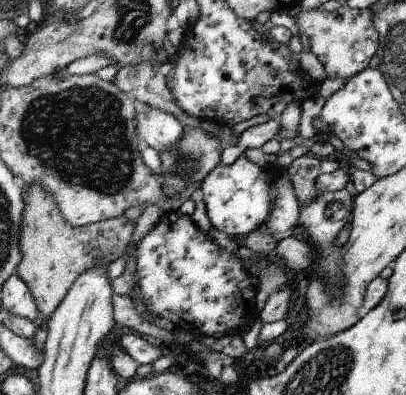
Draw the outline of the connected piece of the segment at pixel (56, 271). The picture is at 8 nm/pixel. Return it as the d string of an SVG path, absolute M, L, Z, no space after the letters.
M39 186L28 187L27 209L24 211L20 241L20 249L24 258L19 264L16 274L26 283L31 295L35 297L35 303L40 311L40 324L43 324L62 305L63 300L84 271L87 271L93 264L112 264L127 251L133 239L135 223L128 221L126 215L122 215L88 226L72 226L63 219L62 212L59 211L58 204L55 203L50 193L44 192Z

